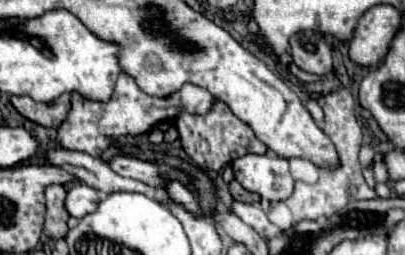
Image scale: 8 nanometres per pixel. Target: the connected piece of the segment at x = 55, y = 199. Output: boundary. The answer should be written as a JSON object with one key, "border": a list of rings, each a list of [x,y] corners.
{"border":[[[50,185],[46,189],[46,223],[44,223],[44,233],[52,239],[62,239],[68,233],[66,221],[68,221],[68,211],[64,209],[64,197],[66,189],[62,185]]]}

